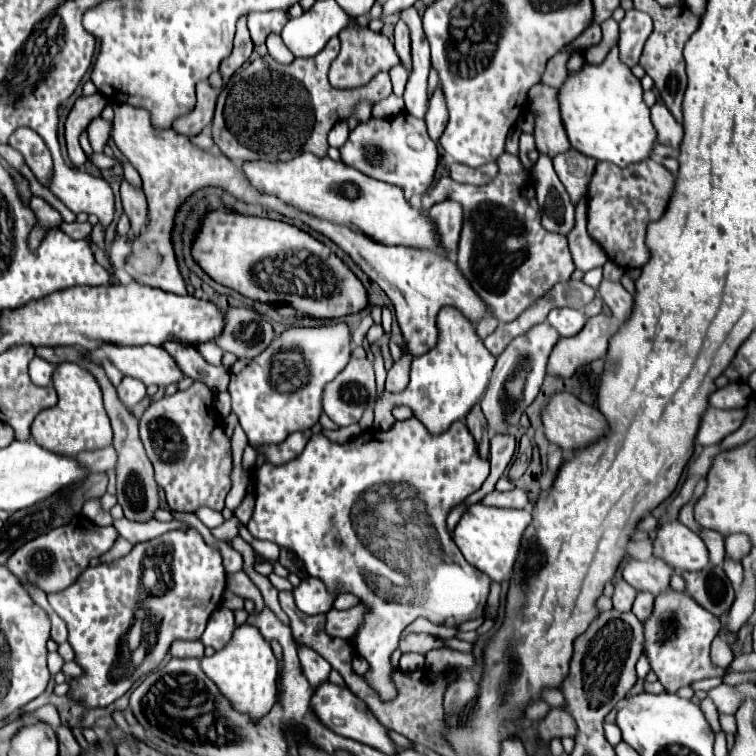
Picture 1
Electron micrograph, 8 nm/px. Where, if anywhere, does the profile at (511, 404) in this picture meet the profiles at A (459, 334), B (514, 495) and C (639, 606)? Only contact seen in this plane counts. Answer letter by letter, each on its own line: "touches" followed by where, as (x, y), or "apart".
A: touches (488, 381)
B: apart
C: apart

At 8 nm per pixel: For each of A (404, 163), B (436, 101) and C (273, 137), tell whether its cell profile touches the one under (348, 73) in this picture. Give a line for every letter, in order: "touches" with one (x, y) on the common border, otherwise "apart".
A: apart
B: apart
C: touches (352, 87)

